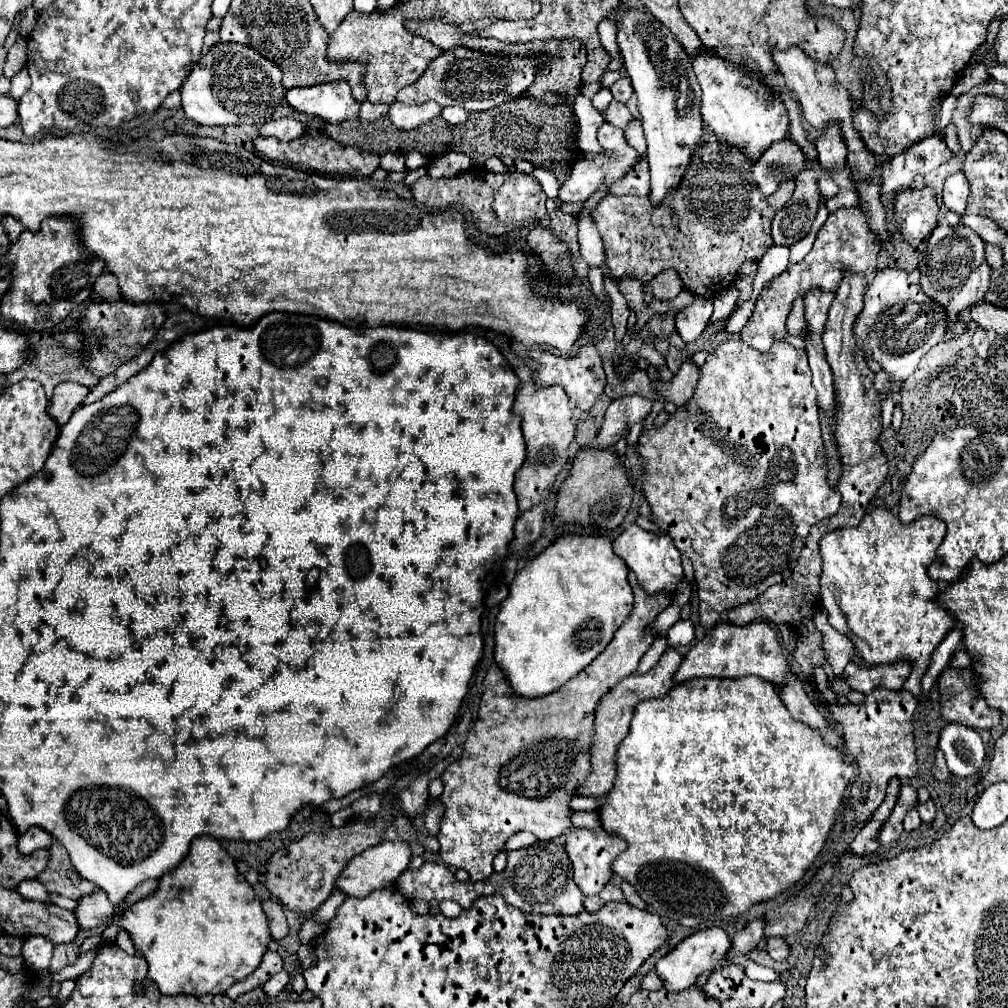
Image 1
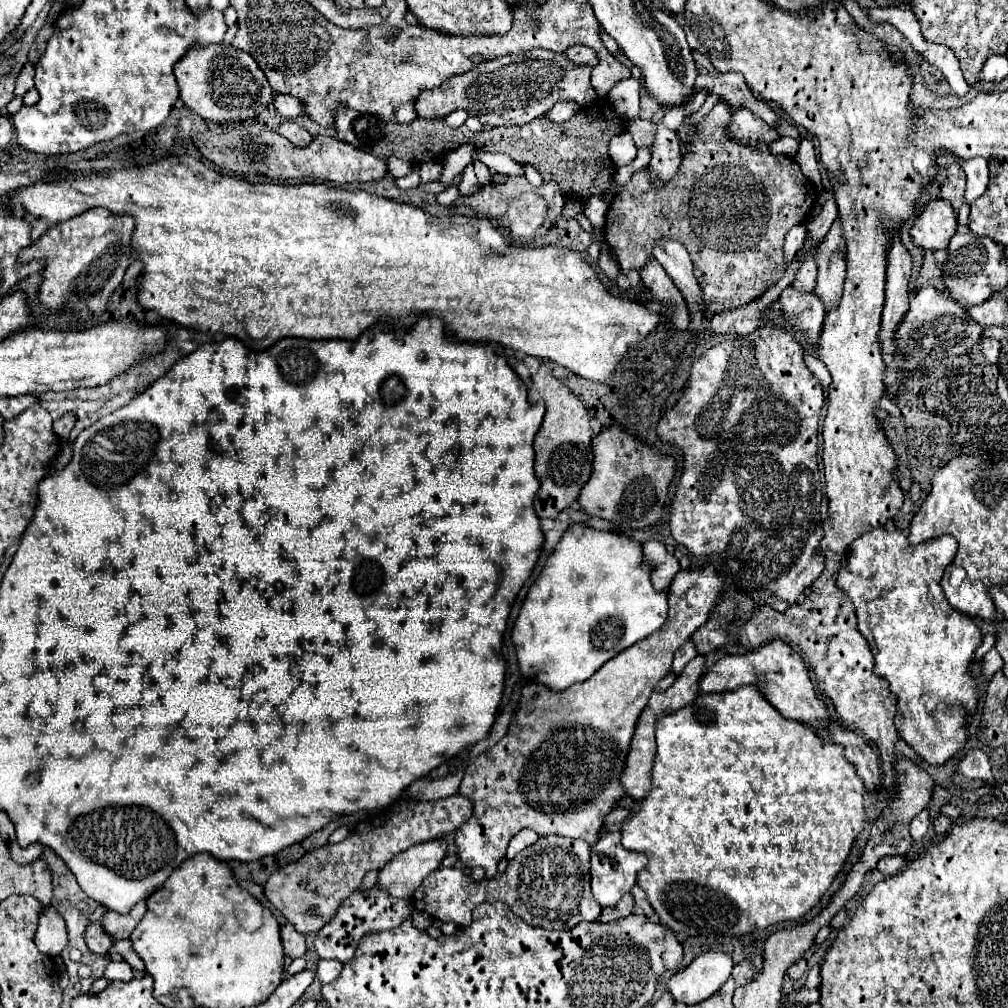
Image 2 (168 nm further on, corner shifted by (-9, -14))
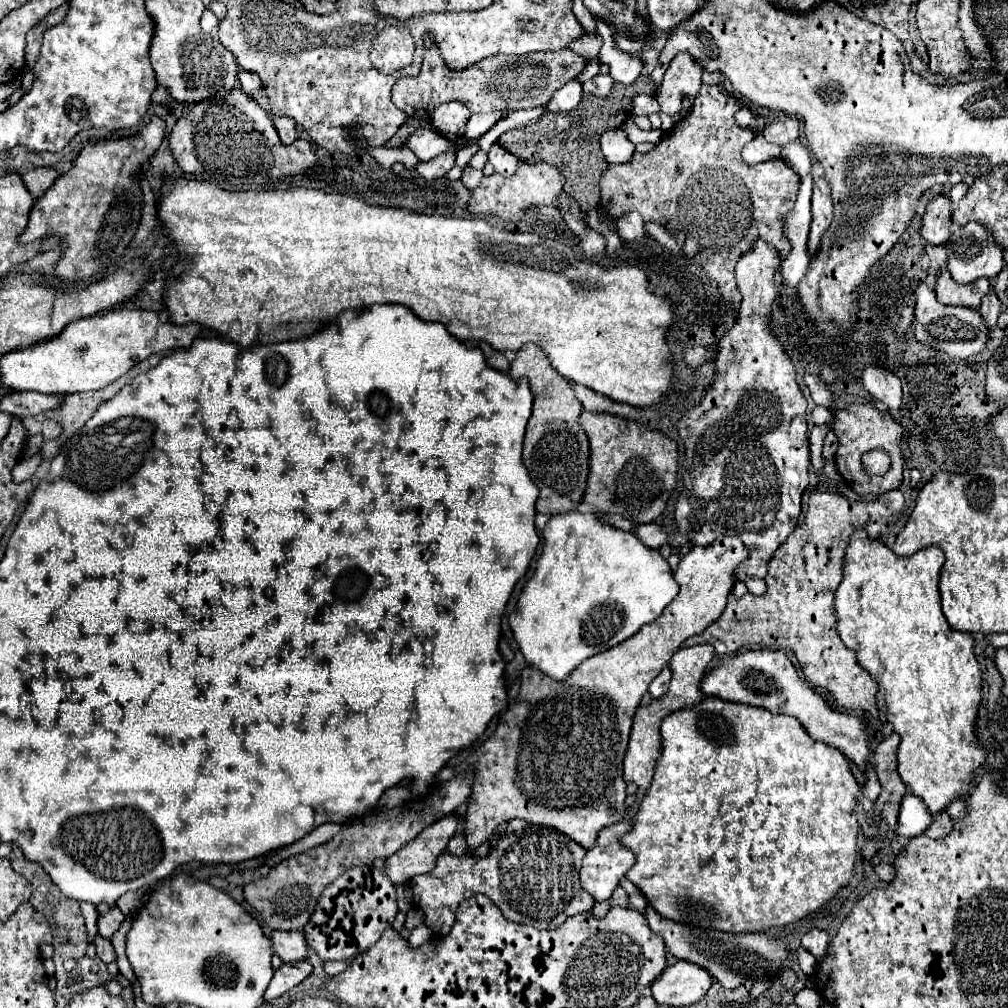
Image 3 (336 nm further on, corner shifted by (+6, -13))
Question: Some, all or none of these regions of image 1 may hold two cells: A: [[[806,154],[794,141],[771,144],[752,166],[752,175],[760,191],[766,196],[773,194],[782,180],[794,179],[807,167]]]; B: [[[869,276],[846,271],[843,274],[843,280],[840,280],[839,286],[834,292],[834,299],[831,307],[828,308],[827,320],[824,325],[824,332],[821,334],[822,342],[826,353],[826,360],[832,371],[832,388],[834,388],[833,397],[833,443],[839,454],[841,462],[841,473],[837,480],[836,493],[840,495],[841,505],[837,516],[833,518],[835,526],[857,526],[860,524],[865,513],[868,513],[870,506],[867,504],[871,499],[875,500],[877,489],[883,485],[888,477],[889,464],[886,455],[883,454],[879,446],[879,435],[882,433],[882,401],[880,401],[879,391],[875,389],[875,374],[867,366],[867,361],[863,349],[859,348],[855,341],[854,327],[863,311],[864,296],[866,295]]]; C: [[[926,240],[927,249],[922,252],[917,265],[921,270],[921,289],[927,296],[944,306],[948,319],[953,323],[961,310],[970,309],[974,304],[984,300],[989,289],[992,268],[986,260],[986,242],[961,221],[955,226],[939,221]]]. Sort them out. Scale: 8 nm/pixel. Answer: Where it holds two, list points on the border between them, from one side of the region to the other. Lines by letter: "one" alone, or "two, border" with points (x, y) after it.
A: one
B: one
C: one

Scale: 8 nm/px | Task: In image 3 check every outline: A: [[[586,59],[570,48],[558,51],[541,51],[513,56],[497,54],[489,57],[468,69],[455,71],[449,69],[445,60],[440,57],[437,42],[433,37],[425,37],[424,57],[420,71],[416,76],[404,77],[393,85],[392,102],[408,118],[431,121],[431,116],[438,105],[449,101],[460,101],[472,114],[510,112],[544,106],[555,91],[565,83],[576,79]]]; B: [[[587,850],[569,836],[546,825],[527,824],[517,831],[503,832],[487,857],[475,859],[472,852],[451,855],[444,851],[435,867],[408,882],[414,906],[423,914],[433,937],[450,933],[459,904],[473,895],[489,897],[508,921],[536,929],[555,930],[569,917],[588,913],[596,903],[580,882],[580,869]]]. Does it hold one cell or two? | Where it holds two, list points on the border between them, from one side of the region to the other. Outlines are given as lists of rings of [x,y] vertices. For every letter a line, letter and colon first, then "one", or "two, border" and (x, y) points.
A: one
B: one

